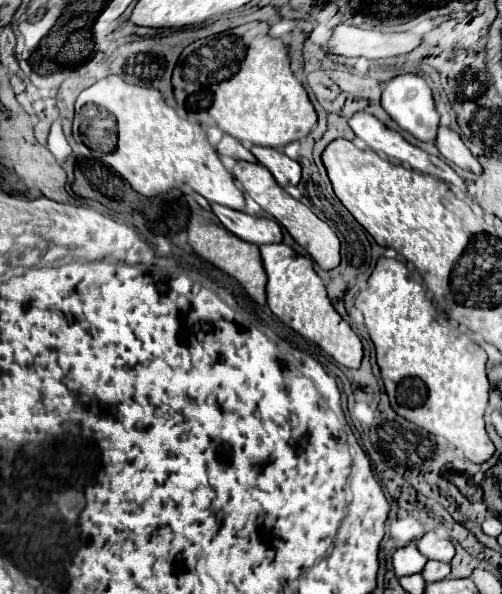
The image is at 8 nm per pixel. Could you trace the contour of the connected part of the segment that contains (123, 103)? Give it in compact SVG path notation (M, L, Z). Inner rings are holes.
M109 75L101 81L97 81L95 85L87 87L85 91L81 91L81 95L77 97L77 105L75 107L85 107L85 105L97 105L105 111L109 111L111 115L115 115L117 119L117 147L112 153L101 153L101 161L110 166L113 171L117 171L123 179L129 181L129 185L145 195L145 197L155 197L159 193L165 193L169 189L181 187L181 185L189 185L193 191L197 191L199 195L203 195L209 203L221 203L225 207L233 207L237 211L245 211L245 195L239 189L239 185L235 183L233 175L223 167L215 147L207 141L207 135L203 131L203 127L199 123L189 123L185 119L181 119L161 97L161 93L157 89L151 87L139 87L139 85L127 85L121 77L117 75Z

